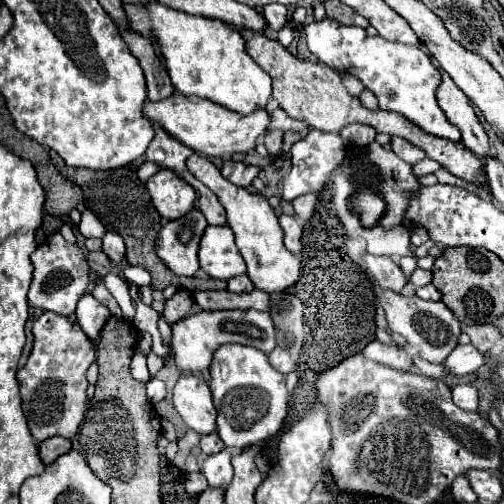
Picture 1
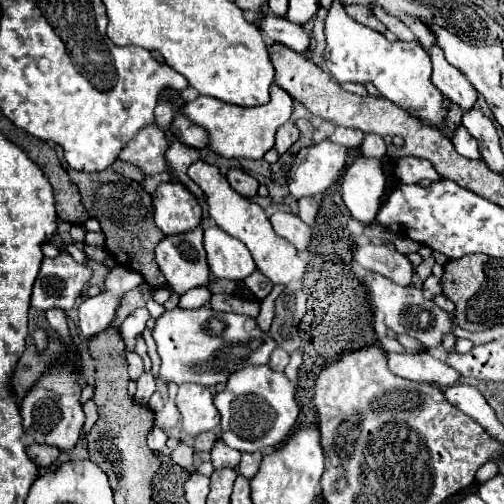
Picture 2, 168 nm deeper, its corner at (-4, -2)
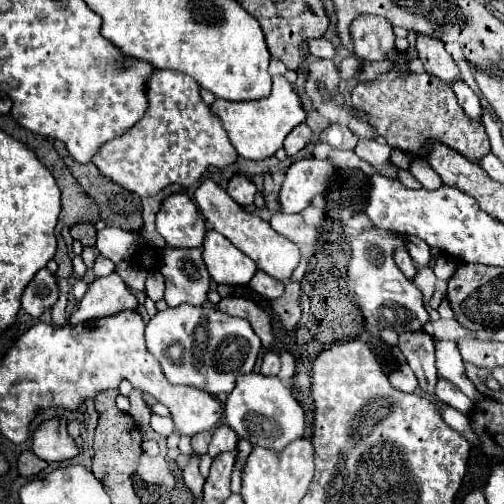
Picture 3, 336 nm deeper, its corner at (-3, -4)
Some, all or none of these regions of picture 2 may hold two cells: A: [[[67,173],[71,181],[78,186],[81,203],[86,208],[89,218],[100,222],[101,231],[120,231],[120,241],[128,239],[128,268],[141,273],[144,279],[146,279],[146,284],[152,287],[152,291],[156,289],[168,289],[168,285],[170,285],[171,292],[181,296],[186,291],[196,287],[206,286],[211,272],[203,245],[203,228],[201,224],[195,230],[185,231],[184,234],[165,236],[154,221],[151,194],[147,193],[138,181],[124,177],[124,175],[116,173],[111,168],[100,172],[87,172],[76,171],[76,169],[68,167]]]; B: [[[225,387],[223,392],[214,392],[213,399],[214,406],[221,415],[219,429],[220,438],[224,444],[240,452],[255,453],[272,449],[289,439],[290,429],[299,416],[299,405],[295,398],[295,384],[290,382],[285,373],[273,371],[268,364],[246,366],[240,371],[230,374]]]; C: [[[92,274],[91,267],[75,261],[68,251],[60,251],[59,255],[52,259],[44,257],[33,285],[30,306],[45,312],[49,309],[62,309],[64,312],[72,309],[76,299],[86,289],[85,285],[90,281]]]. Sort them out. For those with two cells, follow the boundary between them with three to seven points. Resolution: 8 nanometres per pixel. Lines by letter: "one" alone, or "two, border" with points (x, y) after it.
A: two, border (165, 236), (155, 247), (154, 257), (157, 267), (168, 284)
B: one
C: one

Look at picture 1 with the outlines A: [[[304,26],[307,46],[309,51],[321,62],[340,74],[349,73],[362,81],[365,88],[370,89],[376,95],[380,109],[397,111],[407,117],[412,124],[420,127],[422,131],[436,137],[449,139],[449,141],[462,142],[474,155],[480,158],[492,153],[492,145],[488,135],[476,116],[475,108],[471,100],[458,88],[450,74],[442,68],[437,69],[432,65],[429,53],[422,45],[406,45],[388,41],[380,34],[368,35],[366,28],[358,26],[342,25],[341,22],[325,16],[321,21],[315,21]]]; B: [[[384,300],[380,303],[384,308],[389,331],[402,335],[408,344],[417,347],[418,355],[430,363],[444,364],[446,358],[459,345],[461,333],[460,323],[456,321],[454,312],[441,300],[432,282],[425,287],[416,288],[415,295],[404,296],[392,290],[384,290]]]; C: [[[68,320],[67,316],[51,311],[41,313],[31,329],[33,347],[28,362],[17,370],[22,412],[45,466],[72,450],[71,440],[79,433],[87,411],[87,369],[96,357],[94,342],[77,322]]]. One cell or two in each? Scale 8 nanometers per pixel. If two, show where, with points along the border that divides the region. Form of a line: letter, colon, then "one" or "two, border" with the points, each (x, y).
A: two, border (438, 69), (440, 77), (435, 99), (445, 116), (458, 129), (461, 141)
B: two, border (415, 295), (429, 300), (441, 300)
C: two, border (70, 440), (64, 436), (56, 435), (50, 436), (37, 444)

